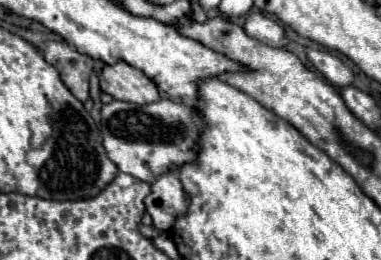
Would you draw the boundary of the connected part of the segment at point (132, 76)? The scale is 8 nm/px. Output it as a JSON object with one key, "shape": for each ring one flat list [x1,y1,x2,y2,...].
{"shape":[[106,65,100,75,100,89,112,95,116,101,128,101,136,105,146,105,160,101,160,93,152,79,148,79,142,71,126,65]]}

